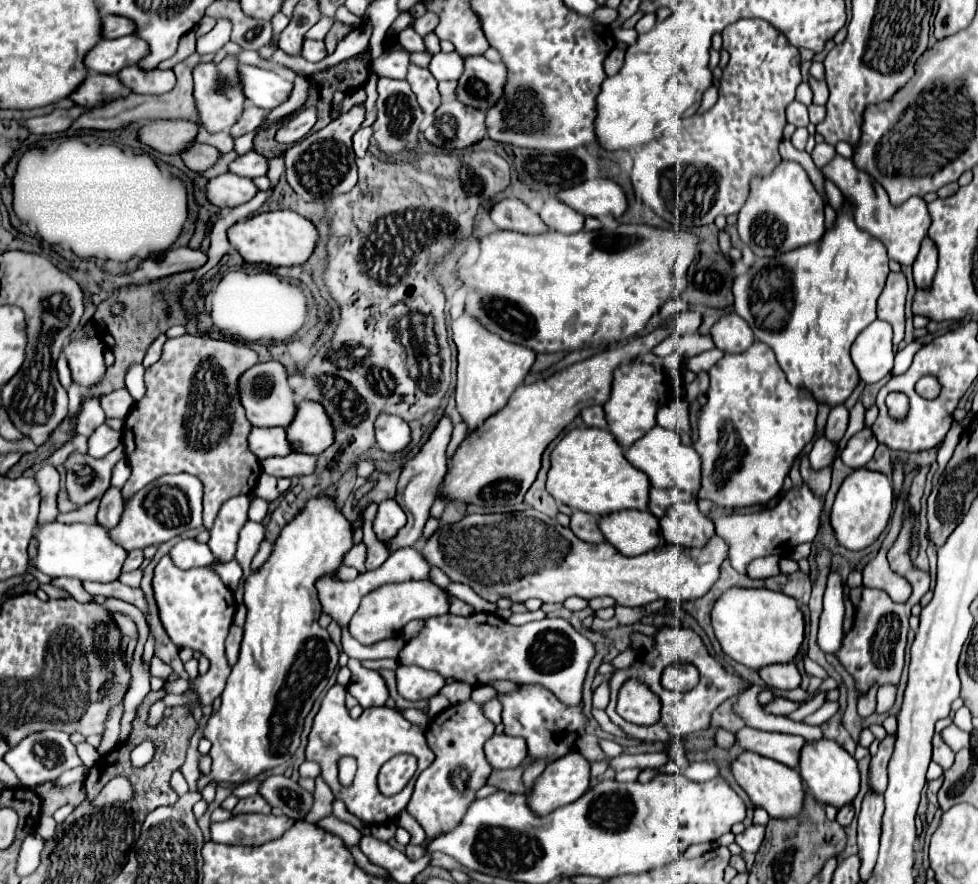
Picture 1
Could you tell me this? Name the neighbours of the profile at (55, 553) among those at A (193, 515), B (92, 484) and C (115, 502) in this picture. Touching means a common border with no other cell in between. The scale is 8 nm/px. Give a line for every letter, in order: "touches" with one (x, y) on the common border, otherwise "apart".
A: touches (116, 543)
B: apart
C: touches (101, 525)

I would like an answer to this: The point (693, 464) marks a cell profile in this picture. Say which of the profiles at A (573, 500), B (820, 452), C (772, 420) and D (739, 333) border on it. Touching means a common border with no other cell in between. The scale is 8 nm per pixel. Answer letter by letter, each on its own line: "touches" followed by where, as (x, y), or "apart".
A: touches (636, 467)
B: apart
C: touches (700, 465)
D: apart

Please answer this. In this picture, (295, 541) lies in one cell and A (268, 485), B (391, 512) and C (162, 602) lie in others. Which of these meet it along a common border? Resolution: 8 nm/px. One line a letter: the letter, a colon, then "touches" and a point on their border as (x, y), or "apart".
A: apart
B: apart
C: touches (226, 680)

